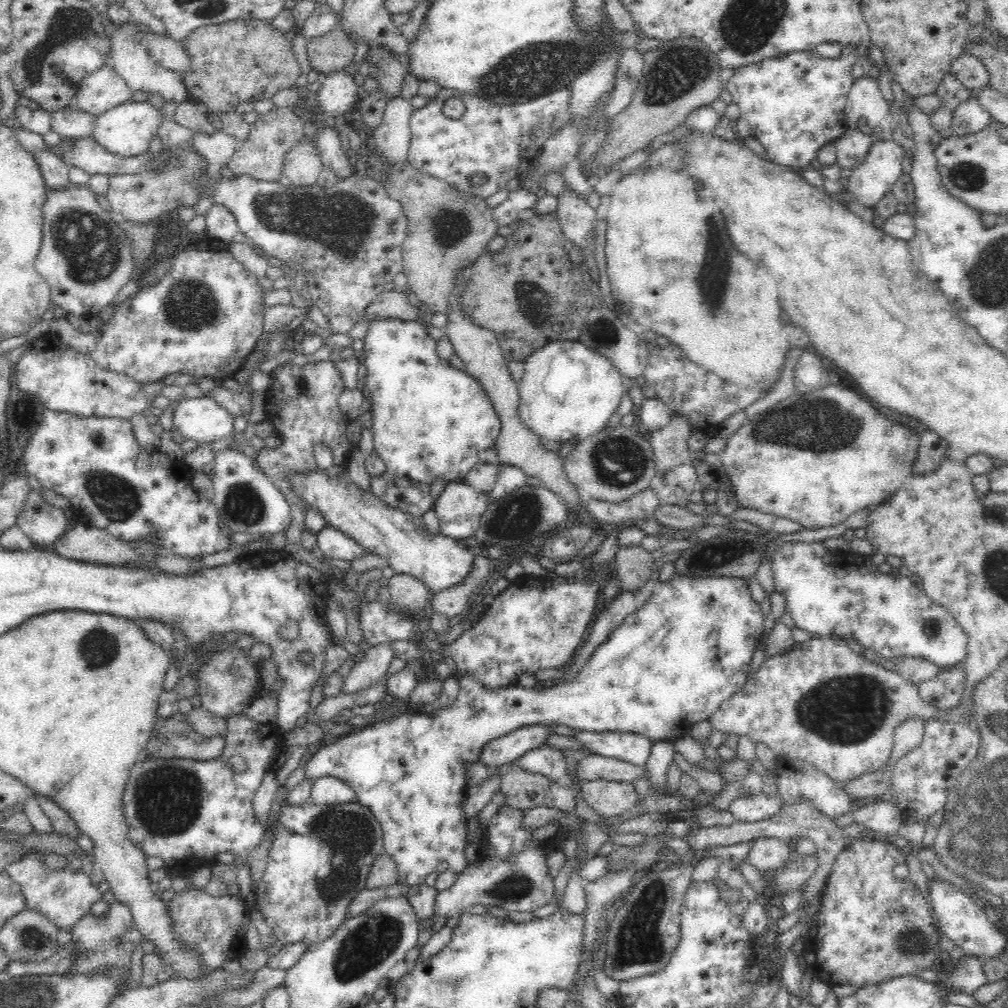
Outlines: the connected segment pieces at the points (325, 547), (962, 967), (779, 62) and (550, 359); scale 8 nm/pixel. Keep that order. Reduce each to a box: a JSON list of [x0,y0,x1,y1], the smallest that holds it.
[[316,524,365,561],[943,955,988,995],[726,42,858,167],[517,340,625,444]]

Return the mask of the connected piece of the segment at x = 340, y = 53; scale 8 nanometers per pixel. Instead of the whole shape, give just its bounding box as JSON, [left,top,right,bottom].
[306,27,355,78]

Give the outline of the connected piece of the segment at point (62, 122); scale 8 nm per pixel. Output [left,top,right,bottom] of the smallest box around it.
[51,106,96,141]

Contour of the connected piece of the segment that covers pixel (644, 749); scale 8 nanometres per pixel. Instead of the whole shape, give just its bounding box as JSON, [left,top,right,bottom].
[566,729,652,766]

